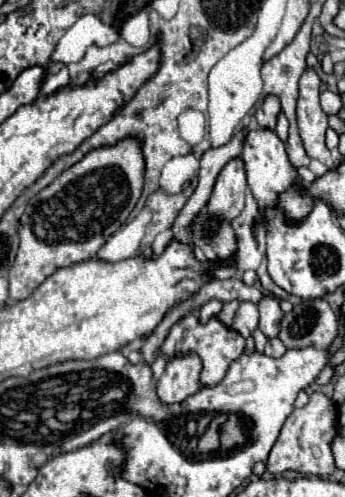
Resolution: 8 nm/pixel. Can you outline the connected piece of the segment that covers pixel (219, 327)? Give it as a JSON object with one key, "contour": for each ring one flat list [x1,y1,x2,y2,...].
{"contour":[[190,313,172,327,170,335,166,337,166,343,164,343,162,351,164,351,166,357,186,355,186,353,192,353,192,351,196,353,198,351,198,355,204,363,204,369,200,373,200,381,202,381,202,385,214,385,214,383,220,383,224,379,226,367,230,367,230,363,234,359,238,359,238,355,242,355,244,337,238,335,238,331,234,331,234,329,226,327,224,323,220,323,218,319,210,319,210,323,200,325,196,313]]}

